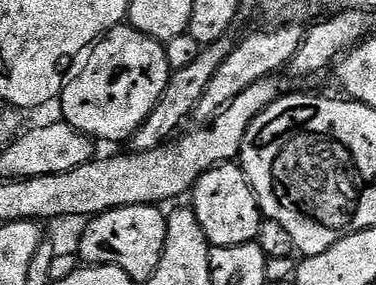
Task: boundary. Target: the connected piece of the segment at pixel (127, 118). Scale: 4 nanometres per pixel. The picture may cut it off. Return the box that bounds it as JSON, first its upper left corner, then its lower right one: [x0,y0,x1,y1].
[59,25,171,143]

